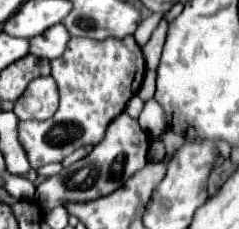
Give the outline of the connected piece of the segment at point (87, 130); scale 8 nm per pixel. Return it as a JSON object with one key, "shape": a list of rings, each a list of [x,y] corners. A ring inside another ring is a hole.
{"shape":[[[133,36],[121,40],[89,40],[71,38],[65,52],[51,60],[51,76],[59,86],[59,110],[53,118],[37,122],[19,122],[19,142],[29,158],[31,168],[61,162],[77,148],[97,144],[107,126],[119,116],[129,98],[137,94],[145,76],[145,58]]]}

